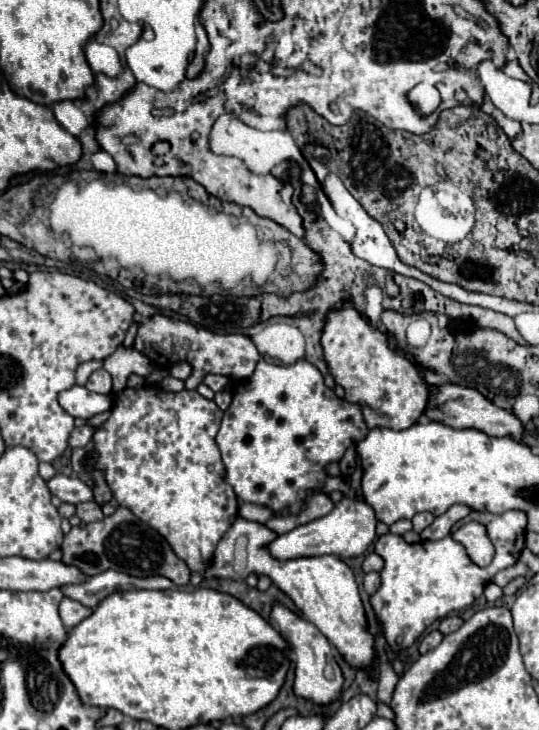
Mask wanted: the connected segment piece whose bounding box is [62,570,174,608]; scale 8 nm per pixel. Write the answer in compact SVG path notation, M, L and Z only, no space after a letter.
M106 570L100 572L98 576L88 578L82 584L68 584L62 586L62 594L66 598L72 598L88 608L96 608L100 600L106 596L118 592L118 590L168 590L174 584L166 580L166 576L146 576L146 578L136 578L136 576L126 576L124 572L116 570Z

